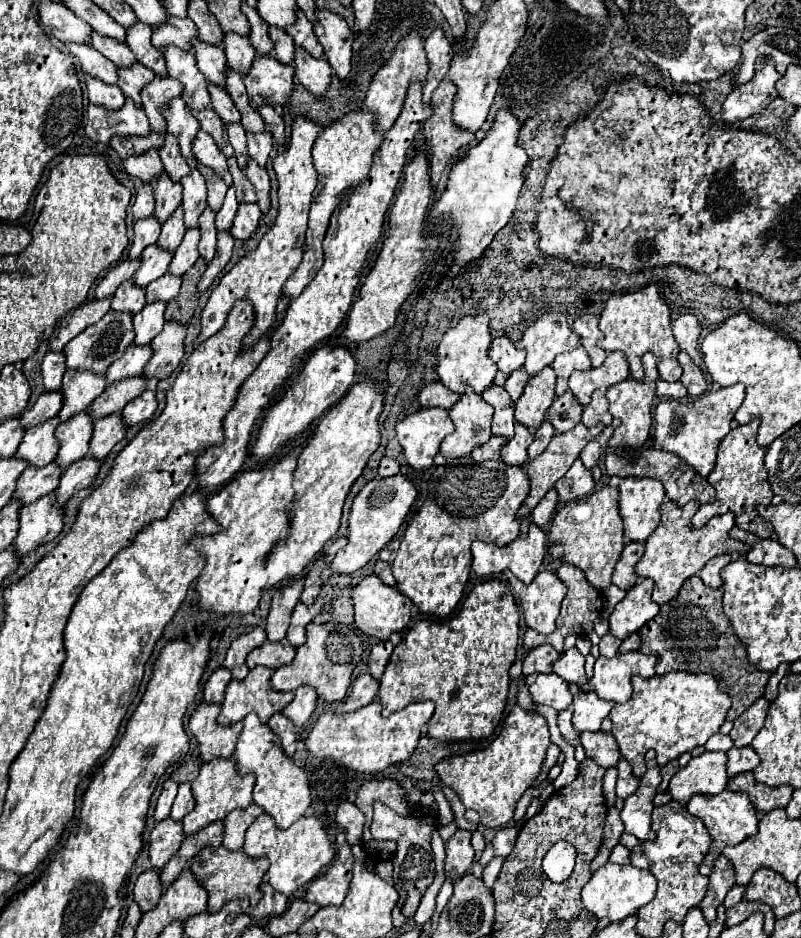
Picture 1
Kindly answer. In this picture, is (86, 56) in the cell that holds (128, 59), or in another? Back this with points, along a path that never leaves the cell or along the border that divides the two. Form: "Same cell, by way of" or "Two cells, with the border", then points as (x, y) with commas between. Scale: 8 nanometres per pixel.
Two cells, with the border (90, 44), (93, 48), (95, 48), (95, 50), (97, 50), (97, 52), (103, 54), (105, 58), (108, 58), (117, 67)

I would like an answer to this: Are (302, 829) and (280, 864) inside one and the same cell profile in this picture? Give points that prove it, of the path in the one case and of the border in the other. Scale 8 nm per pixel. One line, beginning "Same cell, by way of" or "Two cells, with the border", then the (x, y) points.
Same cell, by way of (298, 851)

